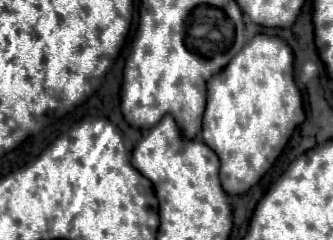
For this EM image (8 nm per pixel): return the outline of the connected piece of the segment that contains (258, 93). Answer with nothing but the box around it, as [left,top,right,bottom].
[202,35,304,193]

